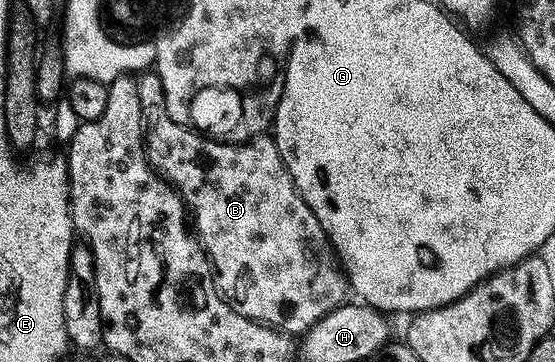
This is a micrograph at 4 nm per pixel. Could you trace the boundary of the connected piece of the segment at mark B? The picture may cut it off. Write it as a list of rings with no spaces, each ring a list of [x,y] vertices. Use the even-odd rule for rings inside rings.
[[[156,86],[154,91],[155,97],[159,98],[157,105],[142,102],[148,159],[172,186],[180,189],[196,230],[203,231],[203,250],[211,261],[222,294],[230,297],[247,319],[256,319],[292,337],[302,336],[314,323],[321,321],[321,317],[348,302],[347,273],[321,221],[295,187],[274,138],[262,135],[241,144],[209,138],[173,121],[169,116],[168,102],[162,99],[164,90]]]

